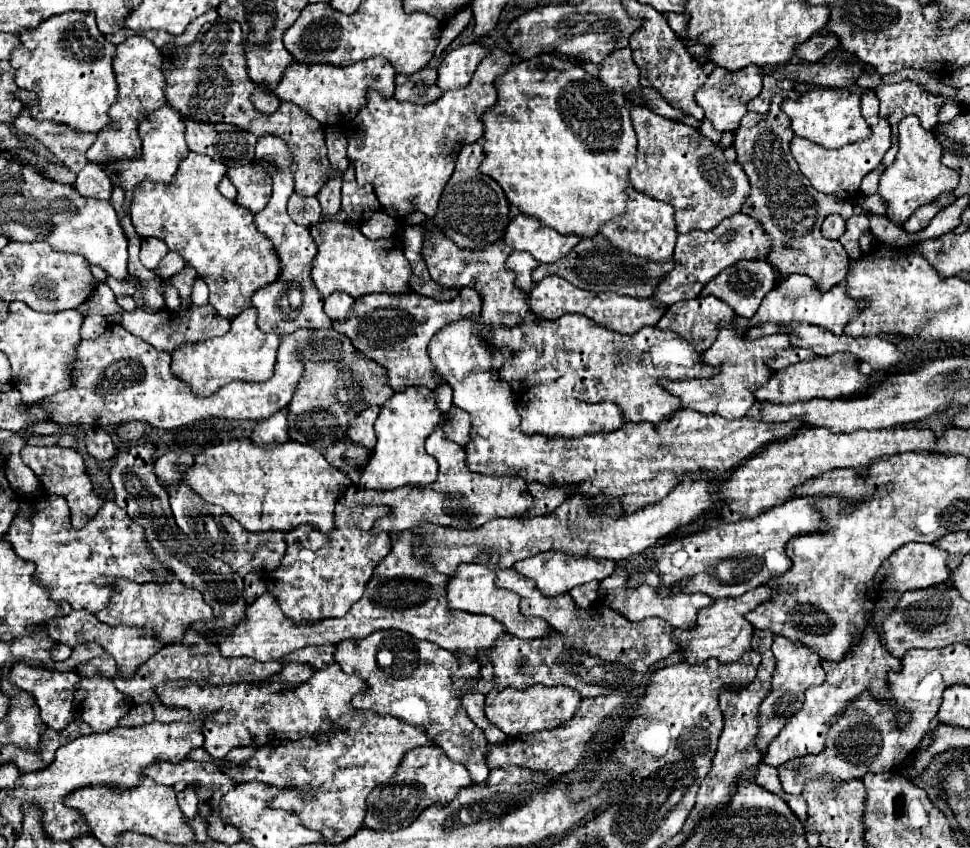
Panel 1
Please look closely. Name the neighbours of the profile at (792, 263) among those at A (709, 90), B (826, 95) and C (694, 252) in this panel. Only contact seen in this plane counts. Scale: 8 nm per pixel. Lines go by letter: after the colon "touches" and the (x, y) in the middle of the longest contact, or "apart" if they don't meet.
A: touches (740, 121)
B: touches (784, 114)
C: touches (764, 229)

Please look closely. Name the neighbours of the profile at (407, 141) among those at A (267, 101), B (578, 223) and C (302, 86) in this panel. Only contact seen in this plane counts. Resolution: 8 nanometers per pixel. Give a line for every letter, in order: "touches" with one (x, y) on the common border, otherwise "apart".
A: apart
B: touches (496, 98)
C: touches (365, 102)

